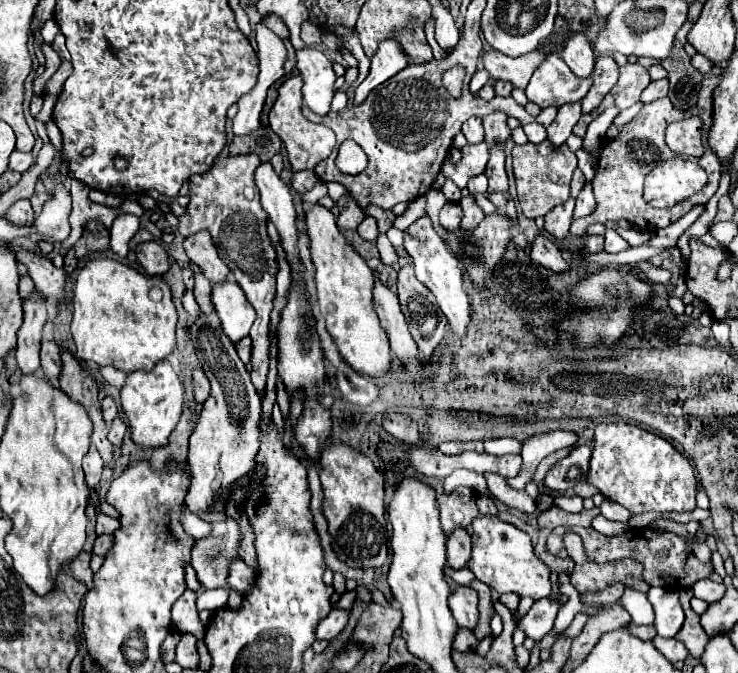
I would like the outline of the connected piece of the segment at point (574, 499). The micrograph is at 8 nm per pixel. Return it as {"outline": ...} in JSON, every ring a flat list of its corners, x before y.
{"outline":[[557,496,557,498,553,498,553,506,575,514,575,512,583,510,583,498,579,498,579,496,571,496,571,498,569,496]]}

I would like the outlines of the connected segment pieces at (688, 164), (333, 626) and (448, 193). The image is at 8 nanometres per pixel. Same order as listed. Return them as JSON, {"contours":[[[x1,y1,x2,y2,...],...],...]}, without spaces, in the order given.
{"contours":[[[675,156,653,168,644,181,643,197,657,208,673,207,707,184,705,170,687,158]],[[331,610,327,614,327,618,323,618,317,626,317,640,331,640,335,638,347,624,347,618,349,618,349,612,347,610]],[[446,179,441,191,450,202,459,202,462,198,461,190,450,179]]]}

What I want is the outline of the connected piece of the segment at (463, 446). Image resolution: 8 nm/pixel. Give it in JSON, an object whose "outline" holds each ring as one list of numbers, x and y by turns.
{"outline":[[441,442,437,448,443,454,461,454,465,450,483,452,483,442]]}

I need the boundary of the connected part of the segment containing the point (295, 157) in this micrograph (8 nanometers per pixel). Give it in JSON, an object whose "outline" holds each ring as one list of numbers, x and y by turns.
{"outline":[[301,76,287,78,279,88,279,96,277,96,273,108,269,110,269,126,283,140,283,144,285,144,285,148,289,152,289,162,291,162,295,172,315,168,315,164,319,160,327,158,331,154,331,150,335,148,333,130,329,130,327,126,321,126,321,124,313,124,303,116,303,112,301,112,301,106,303,106,301,86,303,86]]}

